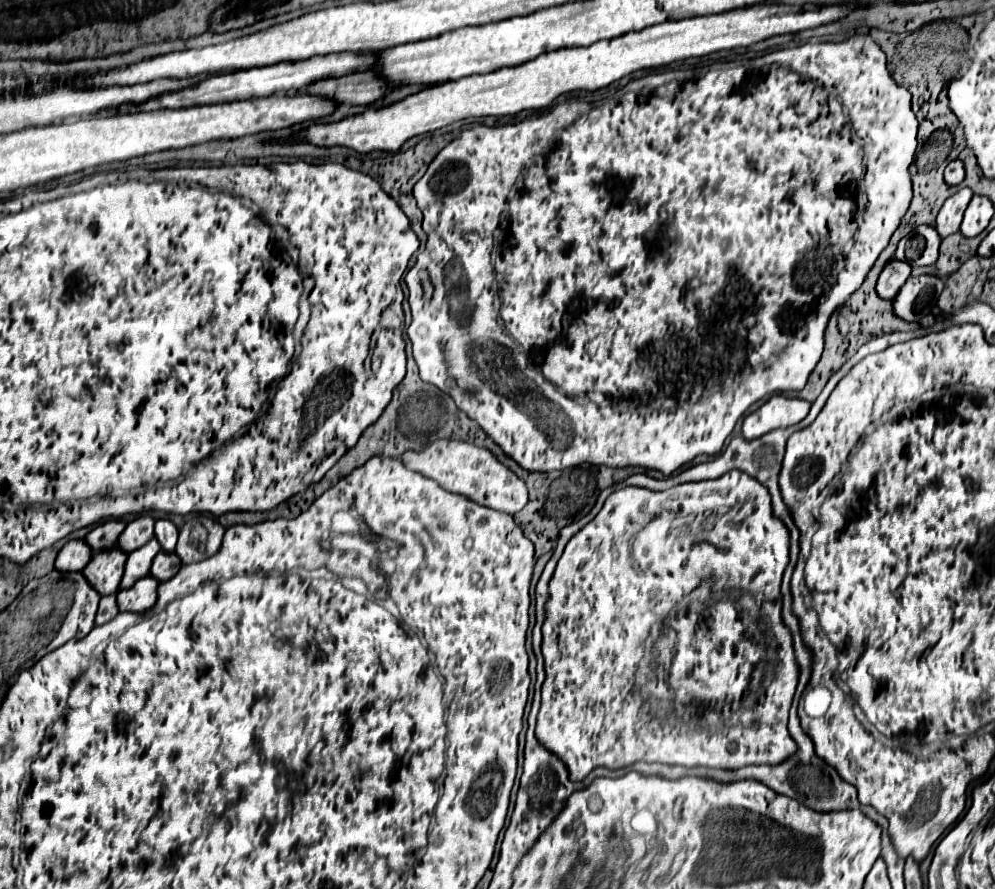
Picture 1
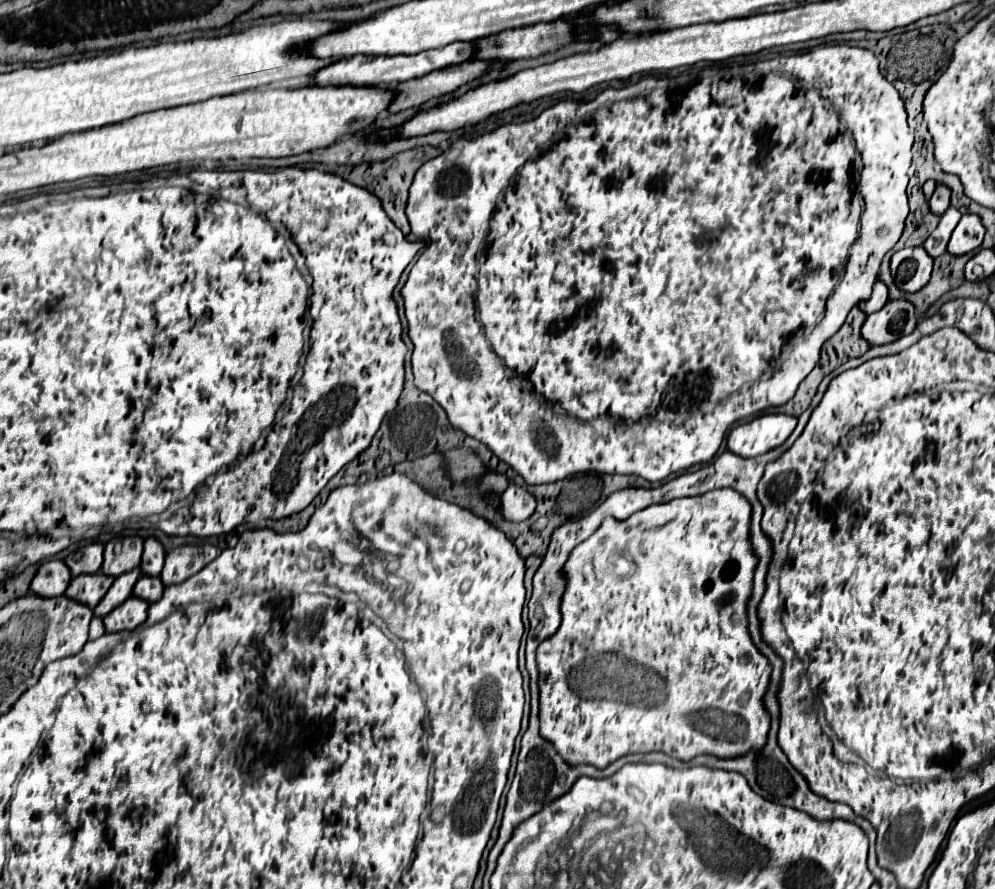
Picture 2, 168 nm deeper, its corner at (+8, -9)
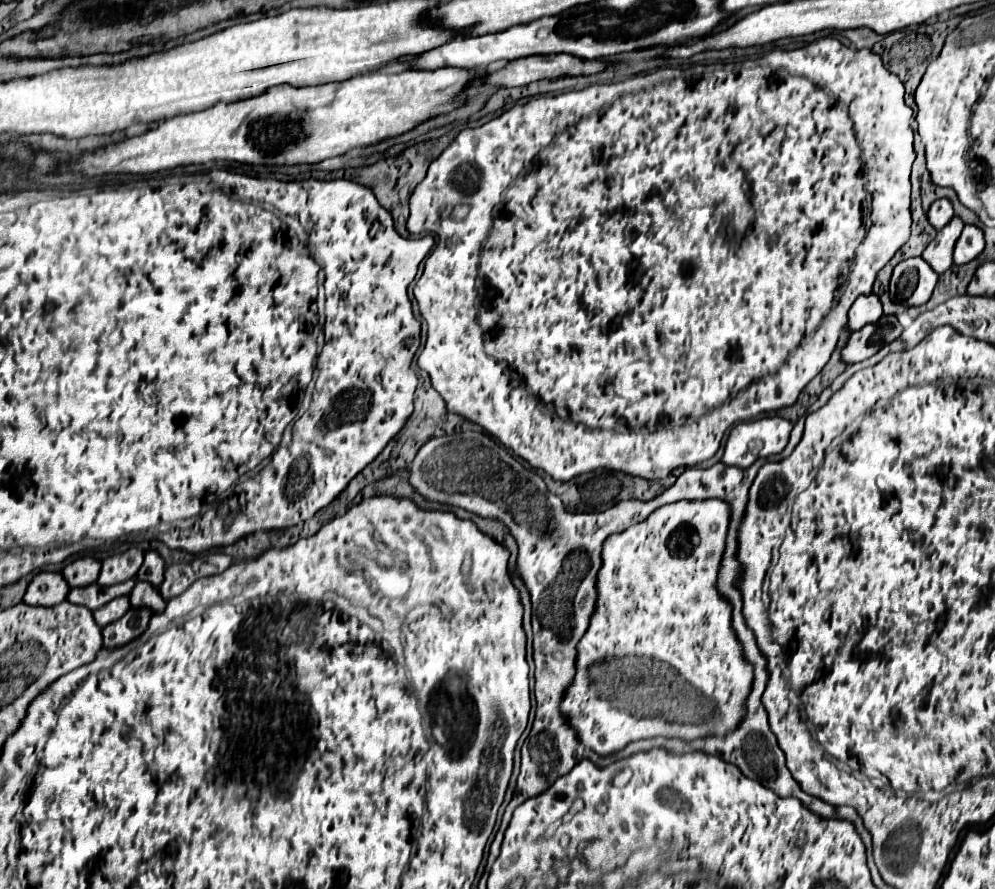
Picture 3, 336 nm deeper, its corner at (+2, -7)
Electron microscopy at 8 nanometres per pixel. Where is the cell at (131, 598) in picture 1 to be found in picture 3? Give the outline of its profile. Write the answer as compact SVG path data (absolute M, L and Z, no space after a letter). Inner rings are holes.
M145 608L129 610L123 618L103 628L103 644L107 648L119 648L129 644L131 640L139 638L145 632L149 618L151 618L151 610Z

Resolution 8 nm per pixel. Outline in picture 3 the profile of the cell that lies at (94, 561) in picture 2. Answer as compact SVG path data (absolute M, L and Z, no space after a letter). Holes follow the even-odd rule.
M79 558L63 568L63 578L67 580L69 588L83 588L97 582L99 570L101 570L101 562L93 558Z

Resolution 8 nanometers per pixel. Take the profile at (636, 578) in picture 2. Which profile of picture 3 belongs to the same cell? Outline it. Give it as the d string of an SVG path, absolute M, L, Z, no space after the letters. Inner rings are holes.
M709 500L709 502L675 502L655 510L647 520L631 526L621 534L613 534L609 542L603 546L603 566L597 576L599 584L599 600L597 610L593 614L593 622L585 634L585 638L577 646L577 676L573 686L565 692L561 702L561 712L573 722L581 742L595 750L601 756L617 752L625 748L629 742L655 738L655 736L677 736L677 738L701 738L701 734L729 734L741 718L745 718L745 698L749 694L749 686L753 682L753 668L745 662L741 644L733 638L731 630L731 606L725 598L715 590L717 572L721 564L721 554L725 550L725 536L729 526L729 506L725 502Z

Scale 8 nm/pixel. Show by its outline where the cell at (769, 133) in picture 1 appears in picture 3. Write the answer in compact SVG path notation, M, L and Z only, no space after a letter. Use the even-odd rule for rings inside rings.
M833 36L815 40L804 47L795 50L774 49L758 57L757 60L743 60L743 62L729 62L729 64L699 64L689 68L659 68L645 76L635 76L625 82L617 84L595 84L579 92L567 92L555 98L537 98L523 106L513 106L511 110L503 112L499 118L483 124L481 128L467 128L459 132L459 136L451 142L449 148L429 166L425 180L415 188L409 200L411 216L407 220L409 234L427 232L435 238L435 246L425 260L425 270L421 280L415 284L413 294L419 302L419 310L427 320L427 344L419 356L419 368L423 368L431 376L433 388L441 394L447 404L447 410L467 418L483 426L491 436L495 436L503 446L511 448L517 456L529 462L533 468L545 470L553 480L567 482L579 474L606 470L609 472L623 472L629 476L639 476L645 480L661 480L671 474L671 470L679 466L695 466L715 456L721 446L723 434L727 428L753 420L763 412L773 412L797 402L801 390L813 380L821 368L829 362L837 340L845 328L845 318L851 304L861 294L871 294L873 282L877 272L893 258L893 254L909 240L909 226L911 226L911 164L915 160L913 150L913 132L909 128L909 120L913 110L907 108L903 100L905 88L901 80L883 68L881 58L871 50L851 50L843 46Z

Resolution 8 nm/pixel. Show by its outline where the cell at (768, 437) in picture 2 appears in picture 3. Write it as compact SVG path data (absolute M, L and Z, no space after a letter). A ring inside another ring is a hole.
M779 416L737 424L729 432L721 462L727 466L749 468L757 458L779 454L789 442L791 428L793 424Z

